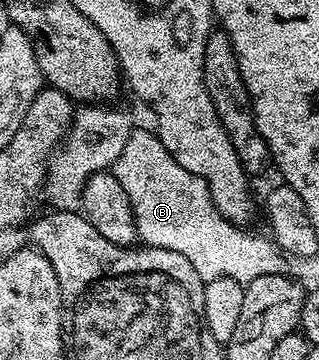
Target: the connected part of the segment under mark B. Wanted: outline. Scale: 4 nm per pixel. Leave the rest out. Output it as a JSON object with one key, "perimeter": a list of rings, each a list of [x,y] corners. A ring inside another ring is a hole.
{"perimeter":[[[133,129],[126,148],[122,148],[122,156],[118,156],[114,173],[132,205],[139,241],[186,256],[202,281],[224,277],[248,285],[260,276],[287,271],[287,259],[275,243],[267,235],[260,236],[227,221],[218,212],[206,180],[186,172],[151,129]]]}

